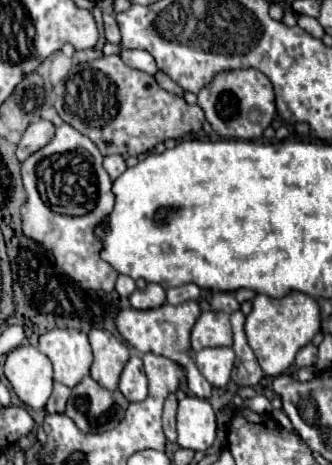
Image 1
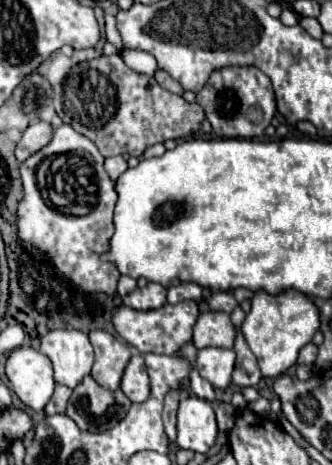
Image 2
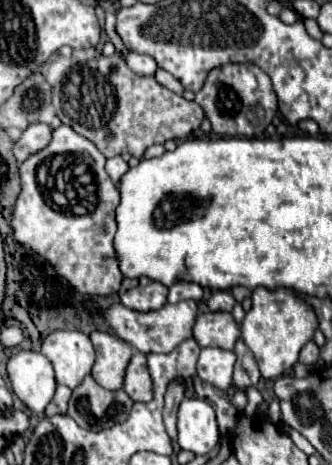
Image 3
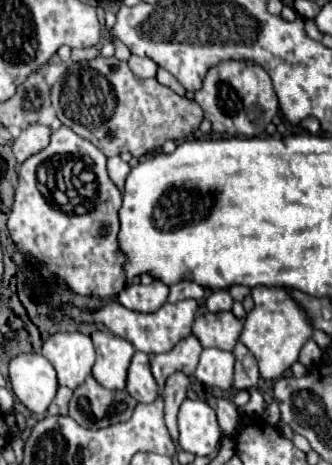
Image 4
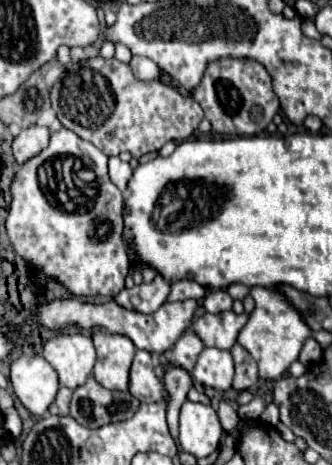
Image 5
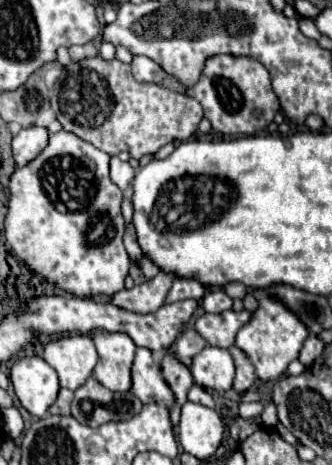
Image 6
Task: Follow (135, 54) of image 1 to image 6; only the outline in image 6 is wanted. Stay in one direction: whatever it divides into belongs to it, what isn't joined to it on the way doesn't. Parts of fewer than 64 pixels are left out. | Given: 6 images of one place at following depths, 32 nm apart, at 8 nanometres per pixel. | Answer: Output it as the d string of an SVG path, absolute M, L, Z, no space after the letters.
M134 56L130 66L132 66L134 78L140 82L158 82L166 88L176 90L176 92L184 92L184 86L174 76L168 76L166 72L162 72L162 68L146 56Z

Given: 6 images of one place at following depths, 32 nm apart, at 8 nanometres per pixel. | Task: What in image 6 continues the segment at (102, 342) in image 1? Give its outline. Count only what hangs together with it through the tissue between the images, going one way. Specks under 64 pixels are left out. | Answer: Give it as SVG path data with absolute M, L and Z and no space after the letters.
M94 332L92 340L98 350L98 364L94 368L96 380L112 392L128 392L132 384L130 366L136 352L132 338L112 332Z

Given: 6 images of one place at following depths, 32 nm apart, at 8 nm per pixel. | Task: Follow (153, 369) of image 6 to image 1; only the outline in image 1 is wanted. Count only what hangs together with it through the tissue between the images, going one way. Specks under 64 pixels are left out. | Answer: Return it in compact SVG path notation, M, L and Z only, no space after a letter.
M132 356L128 360L128 364L124 366L124 370L120 374L118 390L130 402L140 402L140 400L144 400L144 396L148 396L148 380L146 380L146 374L142 368L142 360L138 356Z

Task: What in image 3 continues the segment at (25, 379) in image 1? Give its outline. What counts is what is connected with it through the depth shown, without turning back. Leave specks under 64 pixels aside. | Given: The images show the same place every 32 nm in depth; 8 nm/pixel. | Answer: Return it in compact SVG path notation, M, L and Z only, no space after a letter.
M20 350L10 356L6 370L14 394L32 412L44 414L44 408L56 390L52 362L40 352Z

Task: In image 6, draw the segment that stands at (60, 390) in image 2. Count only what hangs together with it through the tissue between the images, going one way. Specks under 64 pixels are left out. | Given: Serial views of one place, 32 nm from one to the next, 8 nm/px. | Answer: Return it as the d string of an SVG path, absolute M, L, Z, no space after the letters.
M60 388L58 392L58 398L56 398L56 406L60 408L60 414L70 414L70 402L72 402L72 396L74 392L68 390L68 388Z

